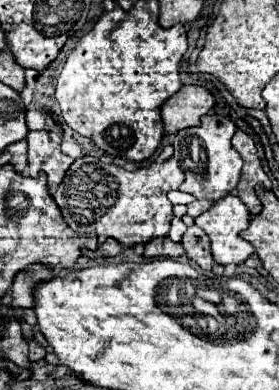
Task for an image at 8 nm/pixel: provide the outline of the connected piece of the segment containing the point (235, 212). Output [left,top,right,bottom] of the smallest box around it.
[194,195,252,265]

